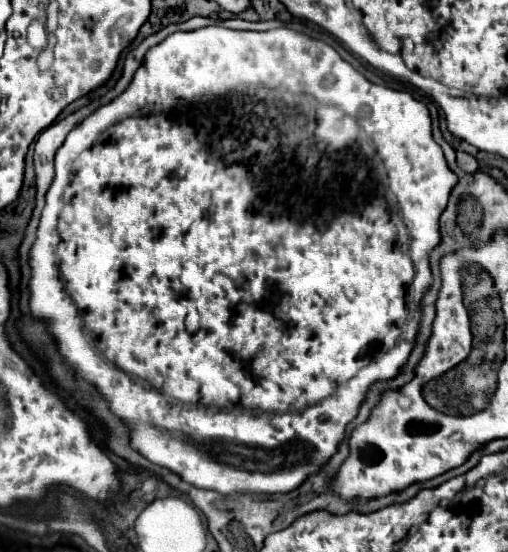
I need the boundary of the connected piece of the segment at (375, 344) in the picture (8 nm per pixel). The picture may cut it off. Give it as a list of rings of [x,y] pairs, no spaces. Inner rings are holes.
[[[210,25],[210,27],[204,27],[204,28],[200,28],[200,29],[196,29],[196,31],[186,31],[186,33],[174,33],[174,35],[168,35],[168,39],[164,39],[164,41],[162,41],[162,43],[160,43],[160,45],[156,45],[156,47],[152,47],[152,49],[150,49],[150,51],[148,51],[148,55],[146,55],[146,59],[144,59],[144,63],[142,63],[142,65],[144,65],[144,69],[140,69],[140,67],[138,67],[138,71],[136,71],[136,75],[134,75],[134,79],[132,79],[132,83],[130,83],[130,85],[128,85],[128,89],[126,89],[126,91],[124,91],[124,93],[122,93],[122,95],[120,95],[120,97],[118,97],[118,99],[114,99],[114,101],[112,101],[112,103],[108,103],[108,105],[104,105],[104,107],[100,107],[100,109],[98,109],[98,111],[94,111],[94,113],[92,113],[92,115],[90,115],[90,117],[88,117],[88,119],[86,119],[86,121],[82,121],[82,123],[80,123],[80,125],[78,125],[78,127],[76,127],[76,129],[74,129],[74,131],[72,131],[72,133],[70,133],[70,135],[68,135],[68,137],[66,137],[66,141],[64,141],[64,145],[62,145],[62,147],[60,147],[60,149],[58,149],[58,153],[56,153],[56,175],[54,175],[54,181],[52,181],[52,185],[50,185],[50,189],[48,189],[48,193],[46,193],[46,196],[45,196],[45,201],[46,201],[46,203],[45,203],[45,207],[44,207],[44,211],[42,211],[42,219],[40,219],[40,227],[38,227],[38,239],[36,239],[36,243],[34,243],[34,247],[32,247],[32,251],[30,251],[30,267],[32,267],[32,279],[30,279],[30,285],[28,285],[28,289],[30,289],[30,311],[32,311],[32,315],[34,315],[34,317],[38,317],[38,319],[42,319],[42,321],[48,321],[48,323],[50,323],[50,331],[52,331],[52,335],[54,335],[54,337],[56,337],[56,341],[58,341],[58,347],[60,347],[60,353],[62,353],[62,355],[64,355],[64,359],[66,359],[66,361],[68,361],[68,363],[70,363],[70,367],[72,367],[72,369],[74,369],[74,371],[76,371],[76,373],[78,373],[78,375],[80,375],[80,377],[84,377],[84,379],[86,379],[86,381],[90,381],[90,383],[94,383],[94,385],[96,385],[96,387],[98,387],[98,391],[100,391],[100,393],[102,393],[102,395],[104,395],[104,397],[106,397],[106,401],[108,401],[108,405],[110,405],[110,411],[112,411],[112,413],[116,413],[116,415],[118,415],[118,417],[122,417],[122,419],[126,419],[126,421],[128,421],[128,423],[130,423],[130,425],[132,425],[132,427],[134,427],[134,431],[132,431],[132,437],[130,437],[130,439],[132,439],[132,447],[134,447],[134,449],[136,449],[136,451],[140,451],[140,453],[142,453],[142,455],[144,455],[144,457],[146,457],[146,459],[150,459],[150,461],[152,461],[152,463],[156,463],[156,465],[162,465],[162,467],[168,467],[168,469],[172,469],[172,471],[176,471],[176,473],[178,473],[178,475],[180,475],[180,477],[182,477],[182,479],[184,479],[184,481],[188,481],[188,483],[192,483],[192,485],[194,485],[194,487],[200,487],[200,489],[214,489],[214,491],[218,491],[218,493],[222,493],[222,495],[230,495],[230,493],[236,493],[236,491],[250,491],[250,493],[288,493],[288,491],[294,491],[294,489],[298,489],[298,487],[300,487],[300,485],[302,485],[302,483],[304,483],[304,479],[306,479],[306,477],[308,477],[308,475],[312,475],[312,473],[314,473],[314,471],[318,471],[318,467],[320,467],[320,465],[322,465],[322,463],[326,463],[326,461],[328,461],[328,459],[330,459],[330,457],[332,457],[332,455],[334,455],[334,453],[336,453],[336,447],[338,447],[338,443],[340,443],[340,439],[342,439],[342,437],[344,437],[344,427],[346,427],[346,425],[348,425],[348,423],[350,423],[350,421],[352,421],[352,419],[354,419],[354,415],[356,415],[356,413],[358,413],[358,407],[360,407],[360,403],[362,403],[362,399],[364,399],[364,395],[366,395],[366,391],[368,391],[368,385],[370,385],[370,383],[374,383],[374,381],[382,381],[382,379],[392,379],[392,377],[396,377],[396,373],[398,373],[398,369],[400,369],[400,367],[402,367],[402,365],[404,365],[404,363],[406,363],[406,359],[408,359],[408,355],[410,355],[410,351],[412,351],[412,347],[414,347],[414,337],[416,337],[416,331],[418,331],[418,321],[420,321],[420,309],[418,309],[418,305],[420,305],[420,299],[422,299],[422,295],[424,295],[424,291],[426,291],[426,289],[428,289],[428,287],[430,287],[430,283],[432,283],[432,277],[430,277],[430,275],[432,275],[432,273],[430,273],[430,269],[428,269],[428,267],[430,267],[430,265],[428,265],[428,251],[430,251],[430,249],[434,249],[434,247],[436,247],[436,245],[438,245],[438,243],[440,243],[440,231],[438,231],[438,219],[440,219],[440,215],[442,215],[442,211],[444,211],[444,209],[446,209],[446,203],[448,203],[448,195],[450,195],[450,191],[452,191],[452,187],[454,187],[454,185],[456,185],[456,181],[458,181],[458,179],[456,179],[456,177],[454,177],[454,173],[452,173],[452,171],[450,171],[450,167],[448,167],[448,163],[446,163],[446,159],[444,159],[444,153],[442,153],[442,149],[440,149],[440,145],[436,145],[436,141],[434,141],[434,139],[432,139],[432,127],[430,127],[430,115],[428,115],[428,107],[426,107],[426,105],[424,105],[424,103],[420,103],[420,101],[416,101],[416,99],[414,99],[414,97],[412,97],[412,95],[410,95],[410,93],[404,93],[404,91],[394,91],[394,89],[390,89],[390,87],[384,87],[384,85],[376,85],[376,83],[370,83],[370,81],[368,81],[368,79],[366,79],[366,77],[364,77],[364,75],[362,75],[362,73],[358,73],[358,71],[356,71],[356,69],[354,69],[354,67],[352,67],[352,65],[350,65],[350,63],[348,63],[348,61],[344,61],[344,59],[342,59],[342,57],[340,57],[340,55],[338,55],[338,53],[336,53],[336,51],[334,51],[334,49],[332,49],[332,47],[330,47],[330,45],[326,45],[326,43],[324,43],[324,41],[316,41],[316,39],[310,39],[310,37],[308,37],[308,35],[304,35],[304,33],[296,33],[296,31],[292,31],[292,29],[272,29],[272,31],[264,31],[264,33],[258,33],[258,31],[243,31],[243,30],[234,30],[234,29],[228,29],[228,28],[224,28],[224,27],[218,27],[218,25]],[[310,95],[312,95],[312,105],[310,105],[310,101],[308,101],[308,99],[306,99],[306,97],[309,97],[309,96],[310,96]],[[320,107],[338,107],[338,109],[342,109],[342,111],[344,111],[344,113],[346,113],[346,115],[350,115],[350,117],[354,117],[354,119],[356,119],[356,121],[358,121],[358,135],[356,135],[356,139],[354,139],[354,141],[352,141],[352,143],[355,143],[355,142],[356,142],[356,143],[360,143],[360,144],[361,144],[361,145],[370,145],[370,151],[330,151],[330,145],[328,145],[328,143],[324,143],[324,141],[322,141],[322,139],[320,139],[320,137],[318,137],[318,135],[316,135],[316,123],[314,123],[314,121],[312,121],[312,119],[310,119],[310,117],[306,117],[306,115],[312,115],[312,117],[313,117],[313,118],[316,118],[316,119],[318,119],[318,109],[320,109]],[[382,163],[384,163],[384,169],[386,169],[386,175],[388,175],[388,179],[387,179],[387,182],[386,182],[386,183],[385,183],[385,184],[382,184],[382,181],[380,181],[380,177],[372,177],[372,169],[378,169],[378,171],[382,171]],[[64,189],[66,189],[66,195],[64,195],[64,197],[66,197],[66,205],[64,205],[64,211],[62,211],[62,191],[64,191]],[[388,193],[390,193],[390,194],[391,194],[391,195],[392,195],[392,196],[394,196],[394,197],[396,197],[396,199],[398,199],[398,203],[396,203],[396,201],[394,201],[394,203],[390,203],[390,199],[386,199],[386,194],[388,194]],[[324,199],[364,199],[364,201],[352,201],[352,205],[350,205],[350,203],[346,203],[346,207],[340,207],[340,205],[338,205],[338,207],[336,207],[336,205],[334,205],[334,201],[324,201]],[[398,205],[400,205],[400,215],[402,215],[402,219],[406,219],[406,227],[410,227],[410,237],[408,237],[408,229],[406,229],[406,227],[404,227],[404,223],[402,223],[402,219],[400,219],[400,215],[394,215],[394,207],[398,207]],[[362,251],[366,251],[366,261],[352,261],[352,255],[362,255]],[[84,323],[86,323],[86,327],[88,327],[88,329],[90,329],[90,335],[92,335],[92,339],[94,339],[94,345],[96,345],[96,349],[98,349],[98,351],[100,351],[100,353],[104,353],[104,357],[106,357],[106,359],[108,359],[108,361],[112,361],[112,363],[114,363],[114,365],[116,365],[116,367],[114,367],[114,365],[112,365],[112,363],[106,363],[106,361],[104,361],[104,359],[102,359],[102,355],[100,355],[100,353],[98,353],[98,351],[96,351],[96,349],[94,349],[94,345],[92,345],[92,341],[90,341],[90,337],[88,337],[88,333],[84,333]],[[124,371],[126,371],[126,373],[132,373],[132,377],[136,377],[136,379],[140,379],[140,381],[142,381],[142,383],[146,383],[146,385],[148,385],[148,387],[142,387],[142,383],[138,383],[138,381],[136,381],[136,379],[132,379],[132,377],[130,377],[130,375],[126,375],[126,373],[124,373]],[[150,387],[154,387],[154,389],[160,389],[160,391],[164,391],[164,393],[166,393],[166,395],[170,395],[170,397],[174,397],[174,399],[178,399],[178,401],[184,401],[184,403],[186,403],[186,405],[184,405],[184,403],[176,403],[176,405],[174,405],[174,403],[168,403],[168,401],[166,401],[166,399],[164,399],[164,395],[162,395],[162,393],[158,393],[158,391],[154,391],[154,389],[150,389]],[[236,405],[240,405],[240,407],[246,407],[246,409],[252,409],[252,411],[276,411],[276,413],[260,413],[260,415],[256,415],[256,413],[254,413],[254,415],[252,415],[252,411],[246,411],[246,409],[240,409],[240,407],[236,407]]]

